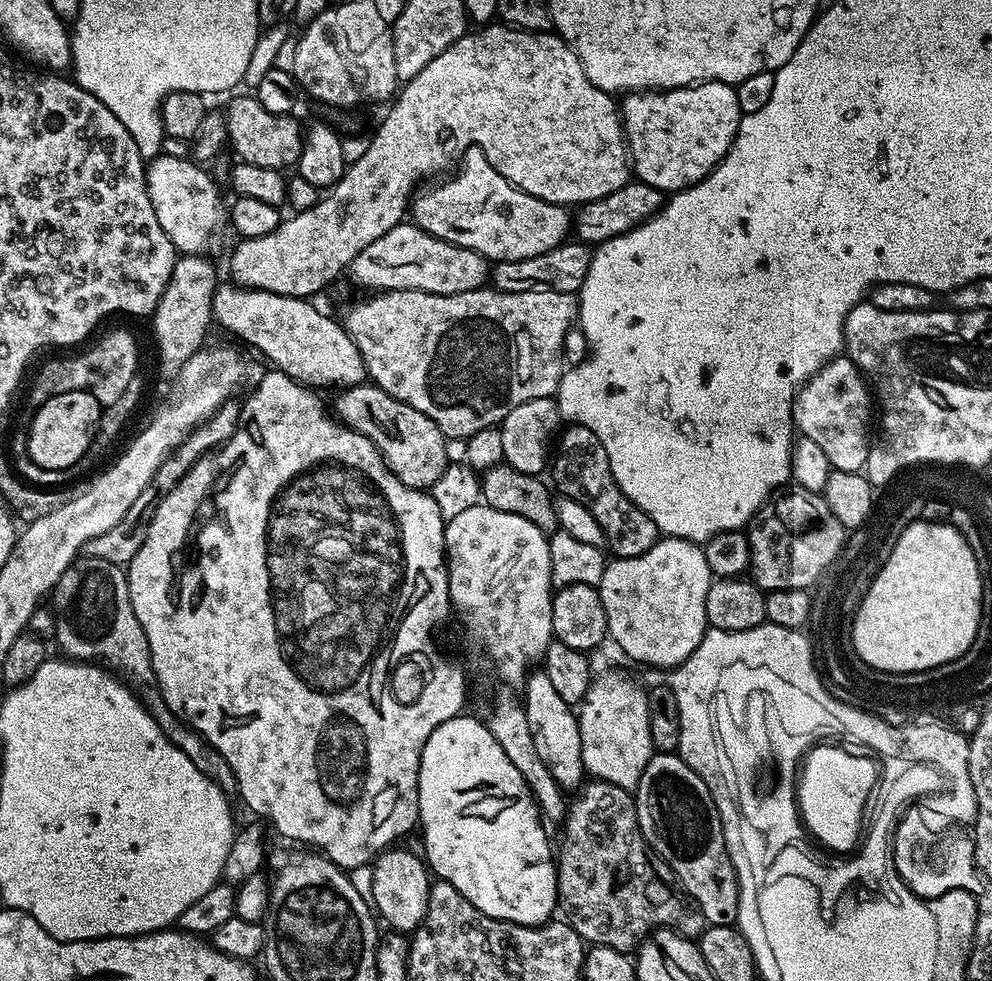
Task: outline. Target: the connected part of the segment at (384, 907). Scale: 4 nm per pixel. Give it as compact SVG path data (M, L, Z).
M392 846L380 853L376 857L372 868L372 896L370 892L370 900L374 905L375 911L378 913L379 919L388 923L389 929L405 934L411 934L416 931L416 927L422 922L422 918L426 914L426 906L428 905L428 890L430 887L430 869L419 855L416 856L412 852L407 852L401 846Z

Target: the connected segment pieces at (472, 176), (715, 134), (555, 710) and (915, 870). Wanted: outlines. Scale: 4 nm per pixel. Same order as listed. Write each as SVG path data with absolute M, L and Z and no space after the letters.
M468 148L459 161L457 176L433 183L411 201L410 220L426 234L442 242L474 250L490 262L521 260L546 254L570 236L570 212L563 204L551 204L534 198L508 184L482 154L480 148Z
M707 80L705 84L690 84L686 88L629 92L623 100L619 109L631 171L639 183L654 186L665 194L680 192L697 184L699 180L706 180L730 150L740 128L742 113L738 106L736 89L733 85L717 80Z
M542 670L529 671L523 685L522 705L529 722L530 733L533 735L535 749L550 770L554 782L560 789L576 790L585 783L586 773L582 762L582 738L580 737L580 722L573 705L562 702L561 696L554 691L550 678Z
M913 818L905 828L905 832L901 836L901 842L899 844L901 853L898 854L899 861L902 866L899 871L905 873L907 876L904 879L904 884L907 888L912 889L912 893L915 896L921 898L940 898L955 888L965 887L967 878L971 872L974 872L976 868L976 854L971 847L963 848L960 845L960 840L956 836L948 836L945 821L936 818L931 822L925 822L920 818Z

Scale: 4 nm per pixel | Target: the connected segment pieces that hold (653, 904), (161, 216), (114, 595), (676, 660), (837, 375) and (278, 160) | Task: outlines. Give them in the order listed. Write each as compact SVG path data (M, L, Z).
M589 779L573 796L576 797L567 801L567 812L559 833L560 848L558 844L555 861L556 895L559 903L572 911L570 923L574 931L589 945L600 945L629 954L635 953L640 941L655 928L671 928L681 936L700 937L706 927L700 909L686 902L679 891L671 892L666 885L660 884L648 861L650 849L636 821L635 795L629 789L614 786L605 780Z
M161 154L147 161L146 179L154 214L158 214L158 226L166 230L177 253L203 253L203 248L215 238L216 231L226 224L226 208L220 205L220 192L216 189L218 184L213 173L195 159Z
M109 560L88 563L92 564L76 562L67 570L66 583L72 591L72 624L65 628L64 625L57 627L55 643L60 643L68 651L65 652L67 659L73 662L103 662L113 673L123 677L138 693L140 703L152 715L154 722L158 722L160 729L168 734L168 739L174 742L174 746L178 746L178 750L182 750L190 762L197 764L223 790L225 796L235 797L238 792L236 775L222 754L218 754L218 750L206 737L188 727L183 718L174 715L170 706L166 706L156 681L146 634L130 602L127 571L119 564L111 564Z
M664 536L645 554L615 557L605 563L599 596L606 610L608 636L630 658L650 666L671 670L680 665L701 644L708 629L706 594L712 575L703 547L695 541Z
M837 354L826 361L796 394L794 419L799 435L815 442L830 458L835 471L860 472L867 465L868 396L870 400L866 377L847 354Z
M255 95L236 96L226 107L228 117L228 144L236 151L235 159L245 164L288 170L300 159L304 149L305 133L295 115L270 114L257 102Z

